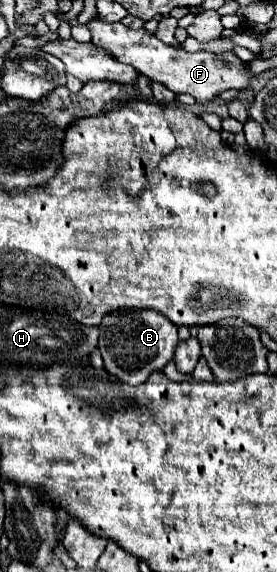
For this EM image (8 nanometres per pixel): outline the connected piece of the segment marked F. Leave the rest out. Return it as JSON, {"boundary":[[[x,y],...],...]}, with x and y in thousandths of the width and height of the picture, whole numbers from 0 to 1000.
{"boundary":[[[332,30],[310,47],[325,51],[332,75],[347,82],[383,86],[426,107],[477,114],[484,121],[498,121],[534,138],[599,149],[635,166],[679,163],[722,180],[758,177],[765,170],[794,166],[816,156],[859,156],[859,159],[888,156],[903,149],[903,142],[917,138],[917,128],[895,121],[895,110],[866,107],[830,89],[816,89],[816,93],[751,93],[751,89],[671,93],[657,86],[606,82],[606,79],[578,75],[527,51],[484,54],[440,40],[383,40],[375,33],[354,33],[354,30]]]}

